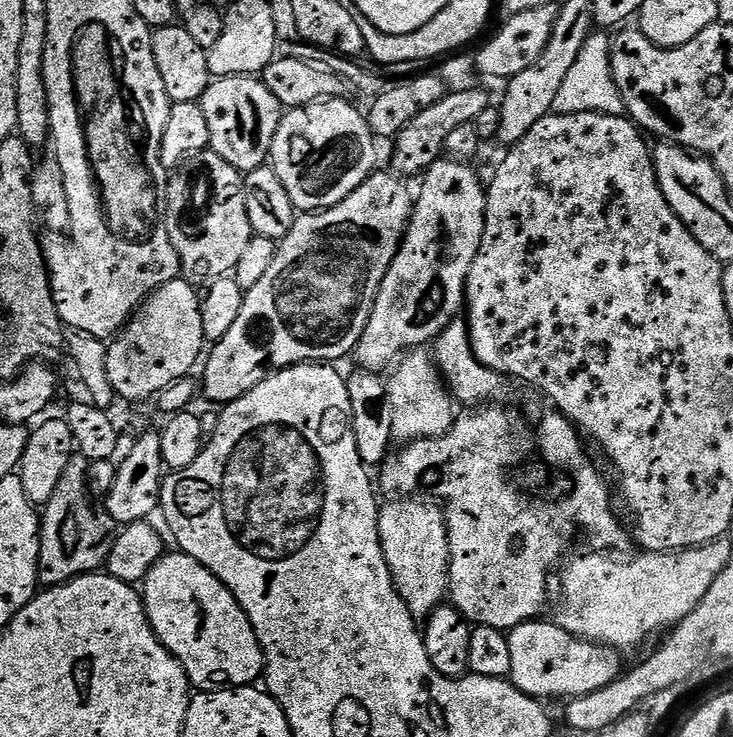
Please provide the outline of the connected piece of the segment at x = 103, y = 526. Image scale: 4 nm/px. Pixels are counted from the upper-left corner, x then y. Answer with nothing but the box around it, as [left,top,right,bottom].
[40,454,118,586]

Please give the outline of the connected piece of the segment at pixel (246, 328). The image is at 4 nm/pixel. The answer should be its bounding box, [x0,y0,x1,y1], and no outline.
[203,171,414,406]

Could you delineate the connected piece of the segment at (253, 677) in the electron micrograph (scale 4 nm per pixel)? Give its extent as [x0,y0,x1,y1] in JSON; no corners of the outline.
[142,550,264,692]

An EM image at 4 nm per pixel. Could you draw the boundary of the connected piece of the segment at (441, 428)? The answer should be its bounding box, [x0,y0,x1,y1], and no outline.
[386,346,458,442]

